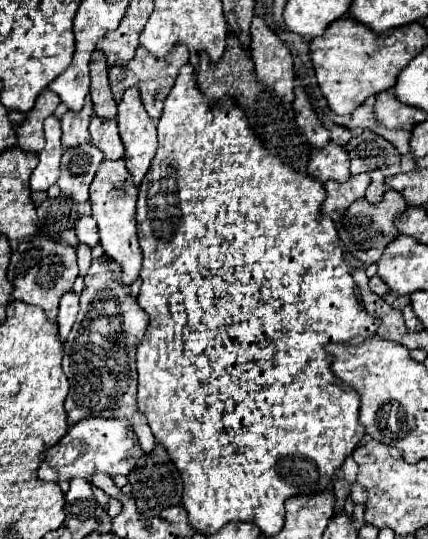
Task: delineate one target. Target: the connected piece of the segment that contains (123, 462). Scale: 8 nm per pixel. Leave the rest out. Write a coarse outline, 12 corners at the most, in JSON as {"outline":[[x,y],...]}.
{"outline":[[86,418],[38,478],[130,474],[144,452],[124,418]]}

